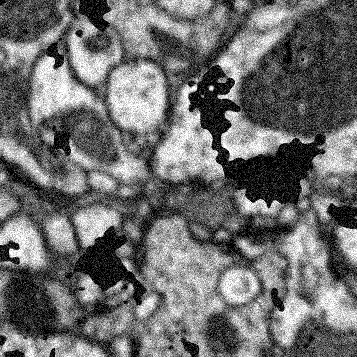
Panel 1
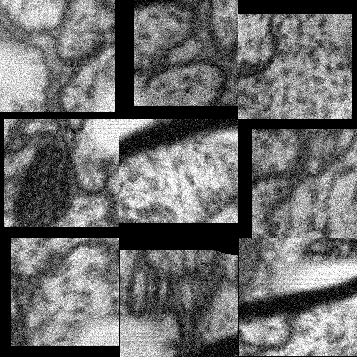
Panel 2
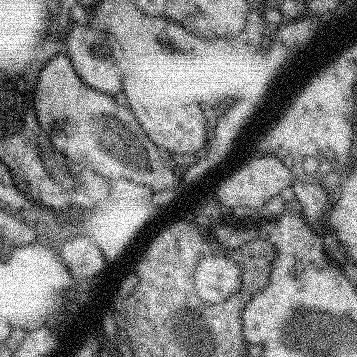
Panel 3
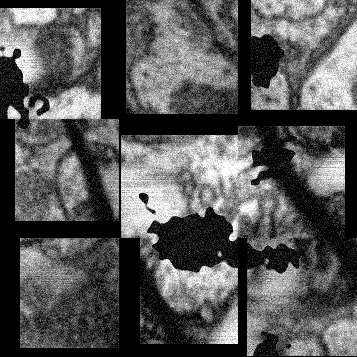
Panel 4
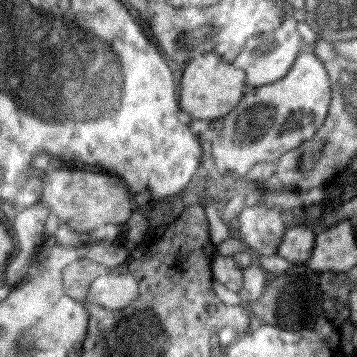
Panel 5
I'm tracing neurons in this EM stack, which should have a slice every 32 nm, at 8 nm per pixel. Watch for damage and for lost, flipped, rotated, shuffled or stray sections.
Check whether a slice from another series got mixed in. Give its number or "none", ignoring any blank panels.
2

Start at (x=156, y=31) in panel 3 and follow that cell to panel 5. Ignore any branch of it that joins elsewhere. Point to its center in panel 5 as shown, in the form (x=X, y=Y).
(x=222, y=30)

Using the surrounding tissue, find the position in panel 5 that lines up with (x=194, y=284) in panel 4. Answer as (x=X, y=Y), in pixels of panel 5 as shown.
(x=159, y=166)

